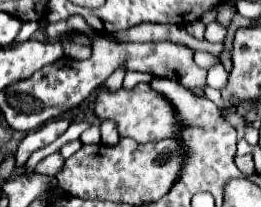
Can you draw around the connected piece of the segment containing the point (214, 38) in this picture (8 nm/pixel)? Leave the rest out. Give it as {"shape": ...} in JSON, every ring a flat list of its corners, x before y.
{"shape":[[210,23,206,27,206,33,204,33,204,39,208,39,210,43,222,43,226,37,226,29,220,27,218,23]]}

